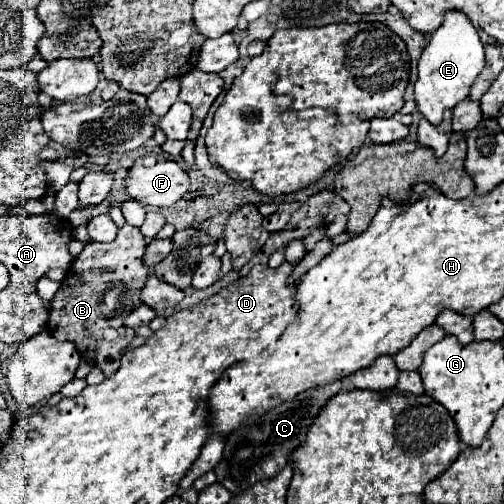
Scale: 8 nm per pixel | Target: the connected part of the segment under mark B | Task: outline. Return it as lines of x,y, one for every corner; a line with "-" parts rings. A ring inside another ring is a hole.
127,222
119,228
113,242
87,242
51,300
47,322
51,336
73,342
79,354
85,360
89,354
105,376
111,376
119,368
121,354
135,336
135,332
125,328
123,322
133,308
141,306
141,290
151,276
151,268
143,262
145,246
147,242
141,230

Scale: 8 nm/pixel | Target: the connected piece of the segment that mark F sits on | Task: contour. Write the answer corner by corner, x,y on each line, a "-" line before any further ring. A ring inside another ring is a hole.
148,153
129,168
127,194
147,206
173,206
189,190
189,174
175,162

